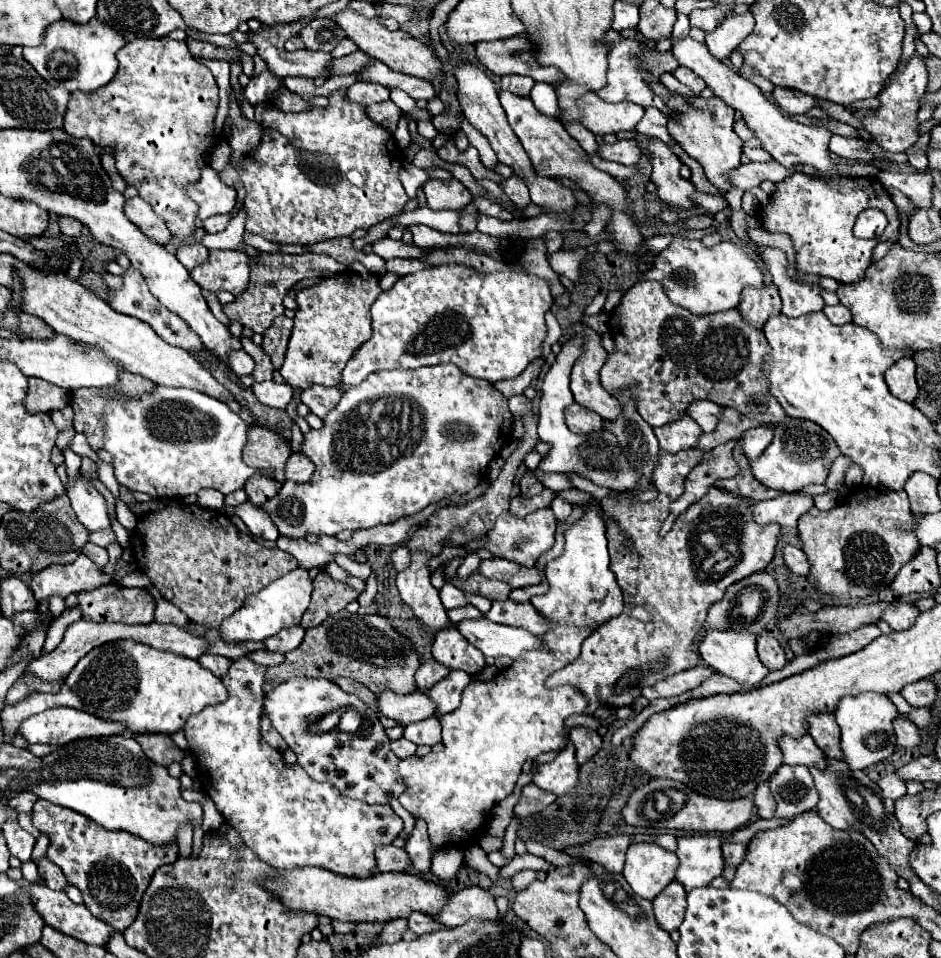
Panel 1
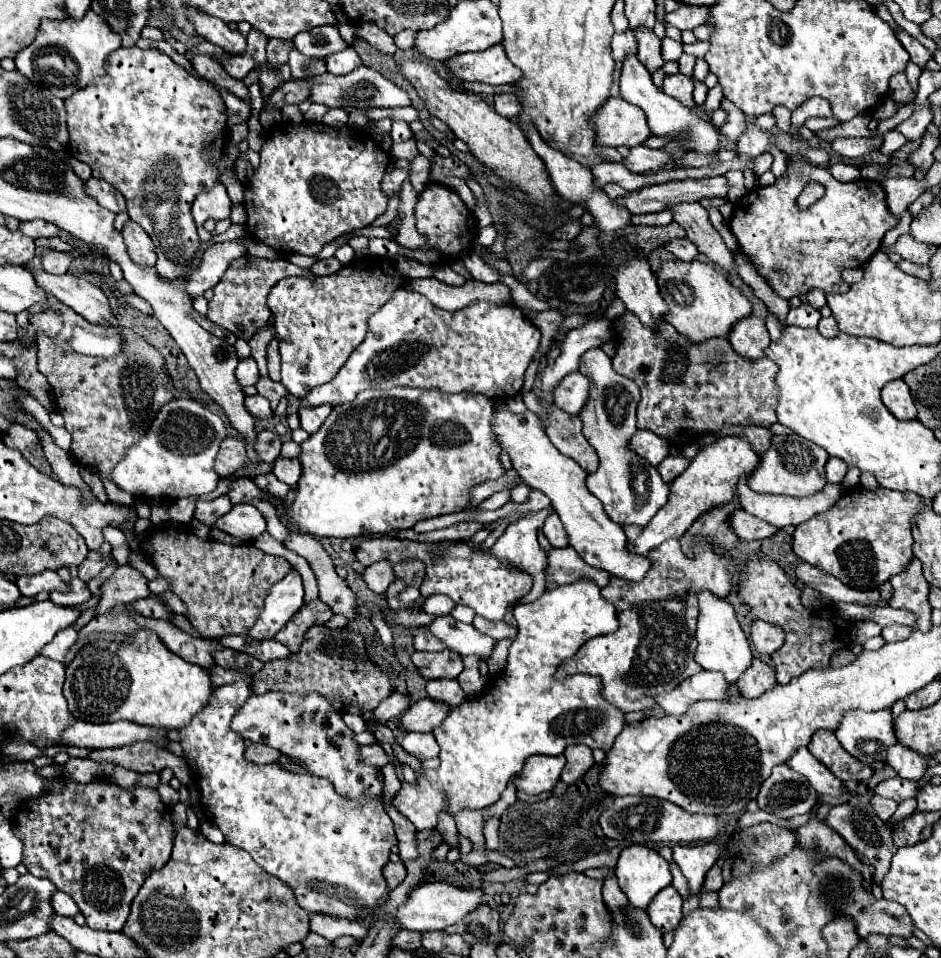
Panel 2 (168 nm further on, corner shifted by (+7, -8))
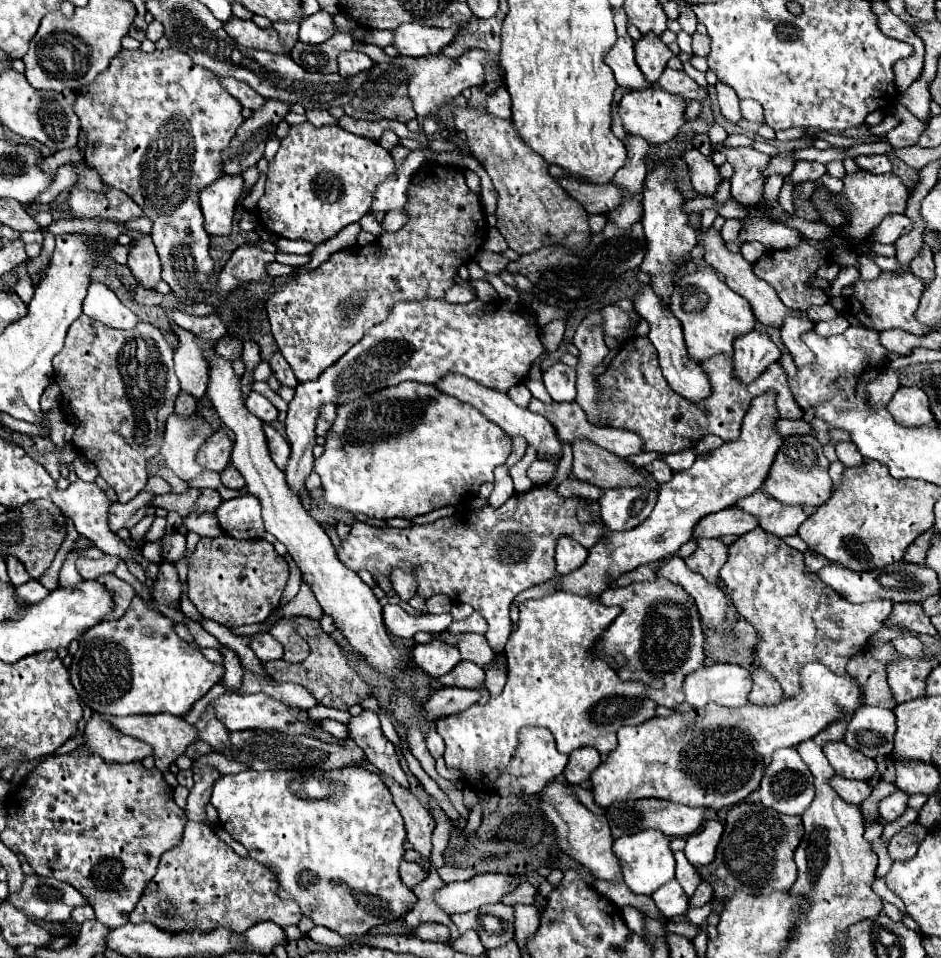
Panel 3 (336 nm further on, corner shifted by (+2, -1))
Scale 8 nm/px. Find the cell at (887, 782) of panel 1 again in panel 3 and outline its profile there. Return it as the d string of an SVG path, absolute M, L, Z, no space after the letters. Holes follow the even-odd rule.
M896 791L894 795L888 795L886 799L880 801L880 817L888 823L888 821L896 821L904 811L906 811L906 803L908 803L908 793L904 791Z

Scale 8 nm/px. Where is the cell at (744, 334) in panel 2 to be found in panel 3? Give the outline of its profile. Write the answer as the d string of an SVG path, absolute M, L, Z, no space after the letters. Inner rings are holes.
M750 331L734 341L734 377L744 385L752 383L762 375L770 363L780 359L780 349L770 341L770 337Z

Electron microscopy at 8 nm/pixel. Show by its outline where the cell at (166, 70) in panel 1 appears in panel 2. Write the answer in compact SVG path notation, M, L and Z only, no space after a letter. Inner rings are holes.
M137 46L119 48L109 56L105 68L107 74L103 78L65 100L69 154L89 164L93 176L107 180L125 196L129 218L145 228L157 248L157 272L169 280L185 278L199 250L191 204L199 192L209 190L219 180L213 164L229 140L229 132L225 130L225 104L213 86L185 72L161 50L141 50Z

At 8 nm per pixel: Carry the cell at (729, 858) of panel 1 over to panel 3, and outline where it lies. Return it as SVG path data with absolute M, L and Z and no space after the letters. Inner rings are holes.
M702 881L696 889L696 893L690 897L690 907L702 907L702 905L710 903L710 899L712 899L712 885Z

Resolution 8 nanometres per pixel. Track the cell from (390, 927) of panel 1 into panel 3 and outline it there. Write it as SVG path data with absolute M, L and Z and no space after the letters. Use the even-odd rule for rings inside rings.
M424 923L418 927L416 937L424 939L424 941L446 941L446 939L450 939L450 929L440 923Z

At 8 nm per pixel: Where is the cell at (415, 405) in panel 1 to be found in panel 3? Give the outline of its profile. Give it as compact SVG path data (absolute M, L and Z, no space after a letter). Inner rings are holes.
M404 381L338 407L324 449L324 455L314 461L314 471L322 479L324 503L372 519L412 519L446 505L456 505L464 497L472 497L482 483L494 481L492 471L506 463L512 451L512 439L476 407L444 395L434 385Z

